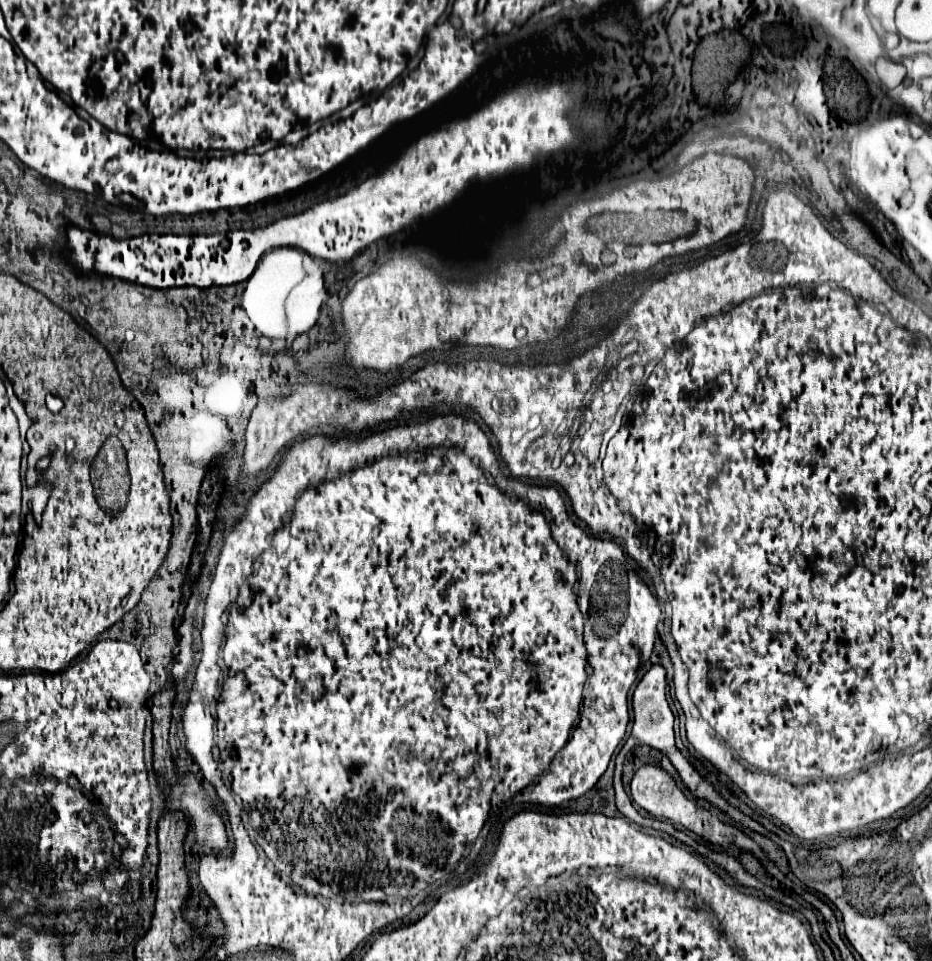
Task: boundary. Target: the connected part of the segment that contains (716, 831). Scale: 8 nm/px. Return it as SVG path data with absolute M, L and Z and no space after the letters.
M643 765L641 769L637 769L637 773L633 775L633 781L631 781L631 795L633 795L633 801L643 807L645 811L649 811L651 815L655 817L663 817L663 819L669 819L673 823L681 823L683 827L691 829L693 833L697 833L699 837L711 841L711 843L717 843L717 845L727 845L727 843L735 843L737 847L743 847L747 851L751 851L755 857L759 857L761 861L769 861L763 853L763 849L749 837L745 835L743 831L739 831L737 827L721 821L719 817L715 817L709 809L701 807L695 799L687 797L683 793L683 789L675 783L675 779L665 771L661 769L659 765Z

